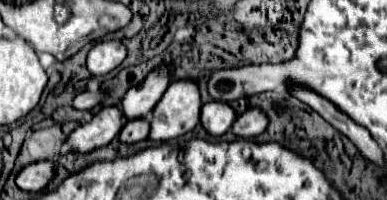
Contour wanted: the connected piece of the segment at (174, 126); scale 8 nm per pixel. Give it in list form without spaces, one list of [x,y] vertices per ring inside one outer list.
[[[173,80],[151,112],[149,138],[167,142],[191,132],[199,122],[201,96],[195,80]]]

